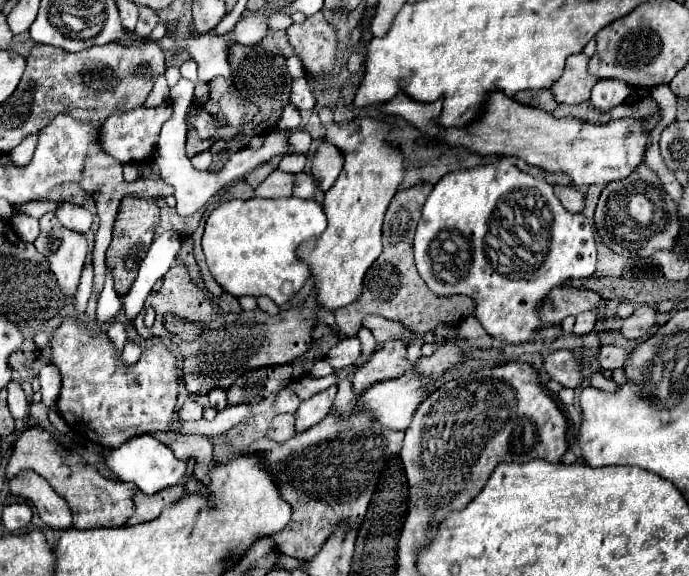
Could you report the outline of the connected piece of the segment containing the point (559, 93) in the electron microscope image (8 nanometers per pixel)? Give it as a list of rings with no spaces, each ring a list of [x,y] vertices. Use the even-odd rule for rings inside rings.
[[[573,54],[567,58],[563,76],[551,86],[555,100],[561,104],[581,104],[589,100],[591,88],[595,86],[597,78],[587,72],[589,58],[581,54]]]

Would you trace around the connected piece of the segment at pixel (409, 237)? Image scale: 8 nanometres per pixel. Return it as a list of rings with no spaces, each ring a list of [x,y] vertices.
[[[417,184],[409,190],[397,192],[387,208],[385,222],[383,222],[383,254],[373,262],[373,266],[367,270],[363,280],[363,292],[357,302],[339,308],[335,312],[335,320],[339,326],[339,332],[343,336],[357,336],[361,322],[367,314],[377,314],[389,320],[397,320],[409,330],[417,332],[419,336],[425,336],[427,332],[433,332],[439,324],[459,324],[467,316],[473,314],[475,304],[467,296],[449,296],[441,298],[431,294],[427,284],[417,274],[415,262],[413,262],[413,234],[415,226],[421,218],[421,208],[433,190],[431,184]]]

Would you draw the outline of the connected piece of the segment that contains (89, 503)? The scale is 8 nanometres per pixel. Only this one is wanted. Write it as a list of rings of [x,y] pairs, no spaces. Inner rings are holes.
[[[33,426],[27,428],[19,440],[15,442],[13,456],[7,464],[7,480],[15,478],[23,470],[33,470],[39,476],[43,476],[49,486],[65,498],[73,512],[73,528],[117,528],[125,526],[131,514],[135,512],[133,506],[133,494],[135,484],[127,482],[115,482],[109,478],[103,478],[95,466],[85,464],[83,458],[77,452],[71,452],[67,446],[63,446],[59,440],[55,440],[47,430]]]

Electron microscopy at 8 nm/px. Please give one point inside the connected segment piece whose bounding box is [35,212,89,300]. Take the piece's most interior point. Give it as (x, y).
(66, 251)

